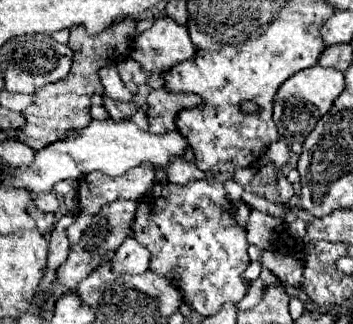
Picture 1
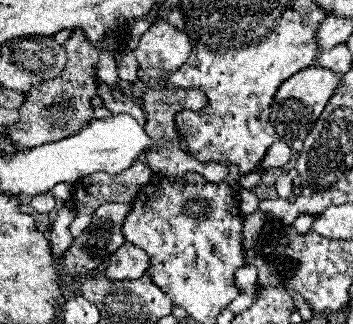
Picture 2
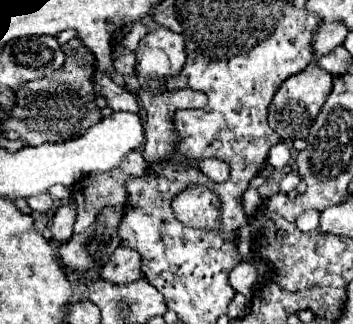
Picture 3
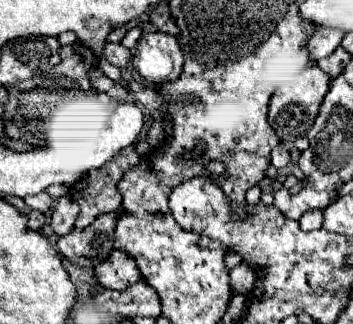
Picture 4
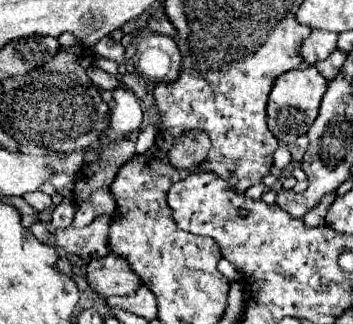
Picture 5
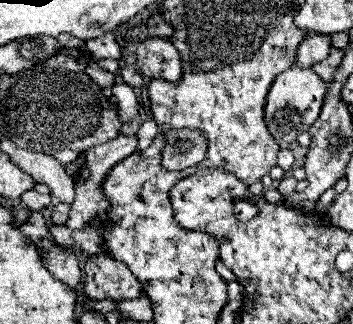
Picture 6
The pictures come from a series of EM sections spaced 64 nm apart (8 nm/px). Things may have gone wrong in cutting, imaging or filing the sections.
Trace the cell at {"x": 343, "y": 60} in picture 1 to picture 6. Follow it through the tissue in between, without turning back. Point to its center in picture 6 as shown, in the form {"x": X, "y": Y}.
{"x": 326, "y": 69}

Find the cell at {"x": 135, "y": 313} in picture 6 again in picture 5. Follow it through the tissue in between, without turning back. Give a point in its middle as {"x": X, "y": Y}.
{"x": 145, "y": 302}

